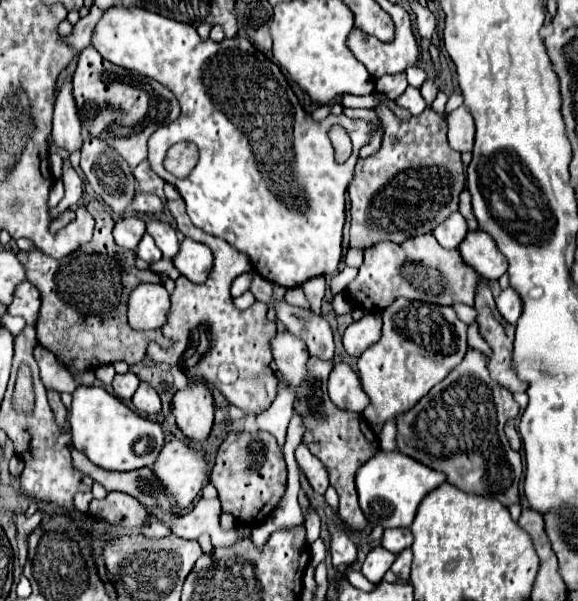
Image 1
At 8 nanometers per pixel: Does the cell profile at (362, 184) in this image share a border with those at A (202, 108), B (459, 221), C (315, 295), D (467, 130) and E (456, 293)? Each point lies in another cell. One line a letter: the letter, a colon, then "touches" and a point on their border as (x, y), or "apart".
A: touches (353, 176)
B: touches (444, 219)
C: apart
D: touches (447, 137)
E: touches (398, 242)

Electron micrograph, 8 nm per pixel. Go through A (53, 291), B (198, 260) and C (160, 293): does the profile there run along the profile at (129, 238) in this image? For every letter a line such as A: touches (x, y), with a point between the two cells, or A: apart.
A: touches (117, 242)
B: apart
C: apart

